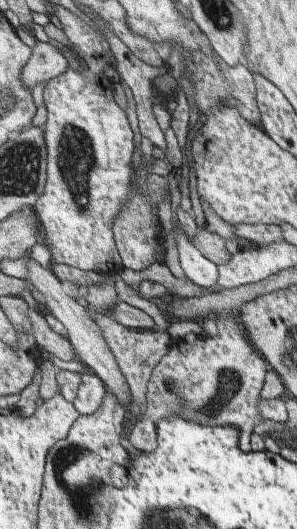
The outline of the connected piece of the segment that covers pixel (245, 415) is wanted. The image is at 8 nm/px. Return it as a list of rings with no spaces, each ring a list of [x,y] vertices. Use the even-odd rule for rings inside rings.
[[[219,312],[215,314],[214,320],[220,330],[218,337],[207,337],[206,334],[200,336],[191,346],[186,341],[175,341],[173,350],[170,355],[161,364],[156,367],[151,385],[149,388],[148,411],[144,414],[146,420],[140,422],[132,434],[134,446],[140,450],[146,450],[146,432],[154,432],[154,424],[158,424],[159,420],[182,415],[186,420],[191,420],[196,424],[204,426],[238,426],[240,428],[239,446],[244,450],[252,451],[250,447],[250,434],[254,430],[254,426],[262,424],[265,418],[261,415],[259,409],[259,401],[262,397],[264,378],[266,374],[266,362],[256,354],[256,350],[250,346],[250,342],[244,336],[242,324],[238,324],[232,316],[232,312]]]

